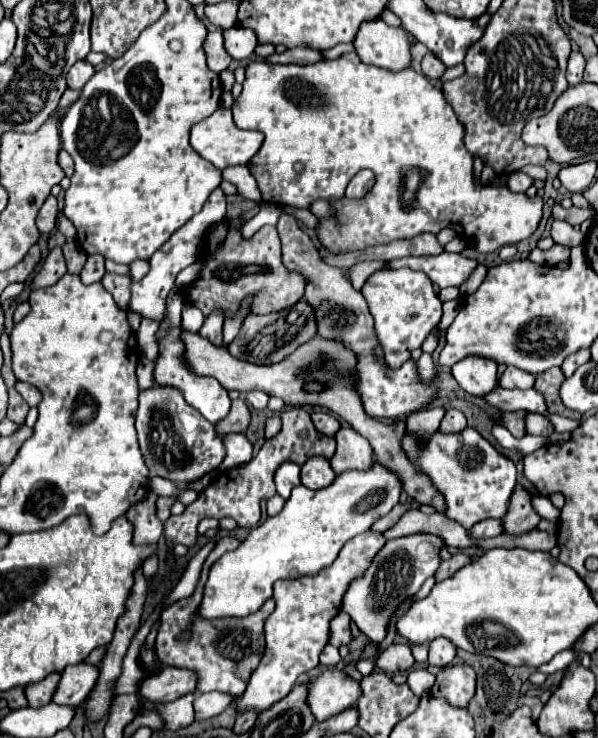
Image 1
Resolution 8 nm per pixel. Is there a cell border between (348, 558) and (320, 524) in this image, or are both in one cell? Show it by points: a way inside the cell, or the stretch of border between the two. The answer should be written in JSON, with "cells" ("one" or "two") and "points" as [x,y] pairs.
{"cells":"two","points":[[321,569],[328,567],[337,559],[347,541],[363,533]]}

